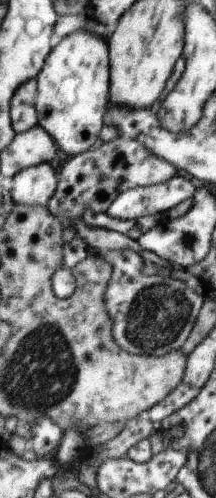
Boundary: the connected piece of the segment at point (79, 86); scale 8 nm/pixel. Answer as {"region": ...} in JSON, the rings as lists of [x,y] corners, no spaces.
{"region":[[[78,30],[54,46],[37,78],[39,125],[72,157],[88,152],[100,140],[104,114],[111,100],[110,48],[109,39],[98,30]]]}

